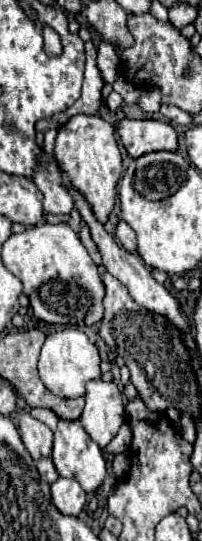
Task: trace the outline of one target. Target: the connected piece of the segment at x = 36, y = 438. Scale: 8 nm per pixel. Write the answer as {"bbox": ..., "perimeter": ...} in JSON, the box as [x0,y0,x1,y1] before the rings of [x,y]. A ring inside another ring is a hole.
{"bbox":[19,413,53,461],"perimeter":[[[21,413],[19,415],[19,433],[21,439],[31,453],[31,457],[37,461],[41,457],[51,455],[51,445],[53,445],[53,431],[37,421],[31,413]]]}

